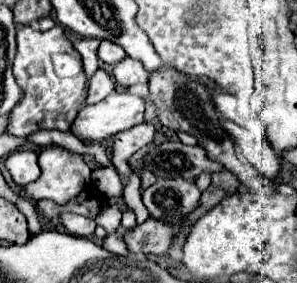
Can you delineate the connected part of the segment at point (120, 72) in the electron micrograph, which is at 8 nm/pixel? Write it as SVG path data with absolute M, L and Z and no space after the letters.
M124 58L124 60L120 60L120 62L114 66L112 74L114 74L116 82L122 84L122 86L126 86L126 88L132 86L132 84L146 84L148 78L150 78L150 74L144 70L142 62L136 62L134 58Z

